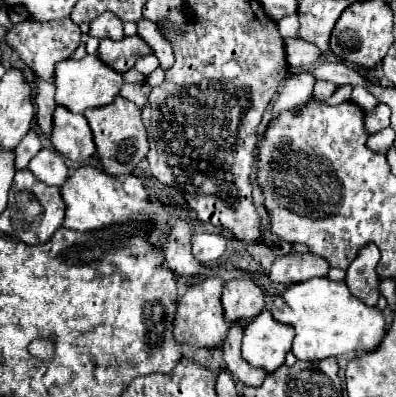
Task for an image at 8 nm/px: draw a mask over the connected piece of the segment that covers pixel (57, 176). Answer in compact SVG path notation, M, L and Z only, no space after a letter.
M43 148L41 152L37 152L37 156L33 156L29 170L49 186L63 186L69 178L69 166L65 164L63 154L49 148Z

